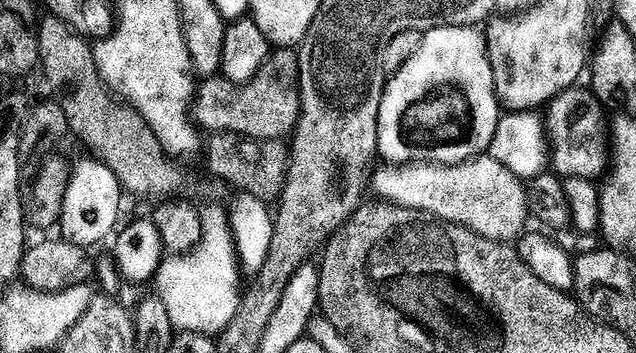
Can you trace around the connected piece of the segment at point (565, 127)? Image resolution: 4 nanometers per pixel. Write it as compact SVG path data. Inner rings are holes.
M575 85L573 87L566 88L565 91L556 95L546 107L546 112L548 112L548 115L546 114L546 134L550 144L550 167L551 170L554 169L558 174L562 175L561 177L563 177L565 180L570 178L588 178L590 180L595 180L597 178L596 175L601 174L600 176L603 176L610 165L610 131L606 126L606 115L604 119L604 107L602 104L600 104L603 103L601 96L597 95L595 90L588 88L587 91L587 89L582 86L583 85Z

